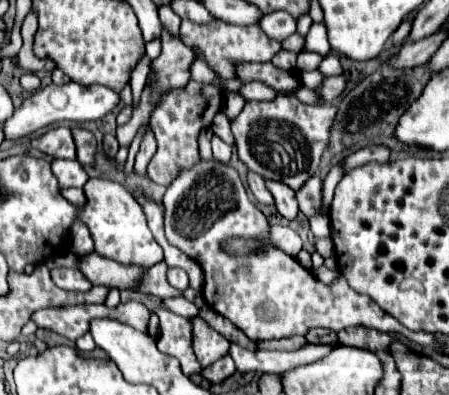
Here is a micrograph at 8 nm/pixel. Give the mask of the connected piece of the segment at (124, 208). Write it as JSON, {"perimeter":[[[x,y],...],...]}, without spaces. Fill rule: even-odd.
{"perimeter":[[[90,178],[88,184],[84,184],[84,194],[88,204],[84,206],[80,220],[88,224],[98,254],[118,260],[122,264],[138,264],[146,268],[162,260],[162,248],[156,244],[146,224],[142,206],[128,194],[124,186],[104,178]]]}

